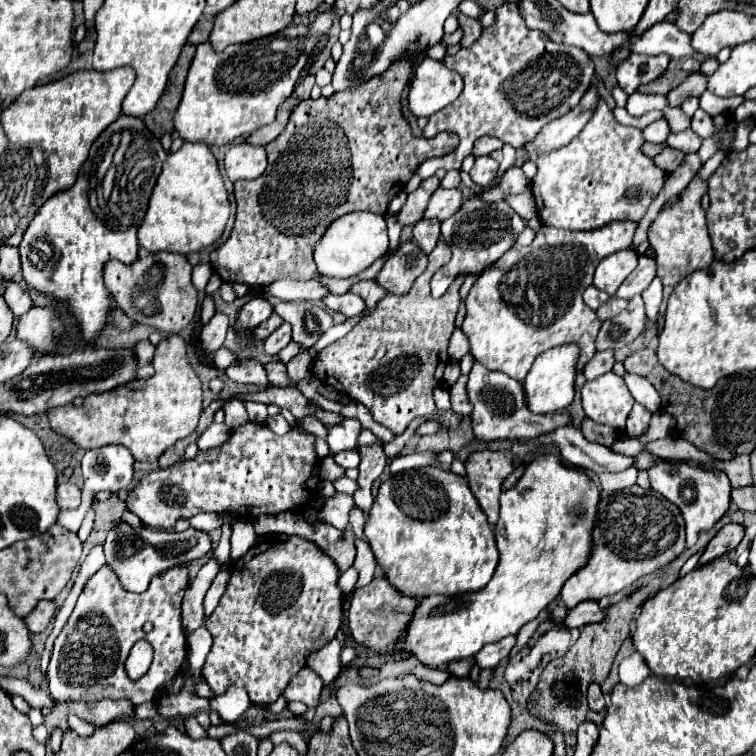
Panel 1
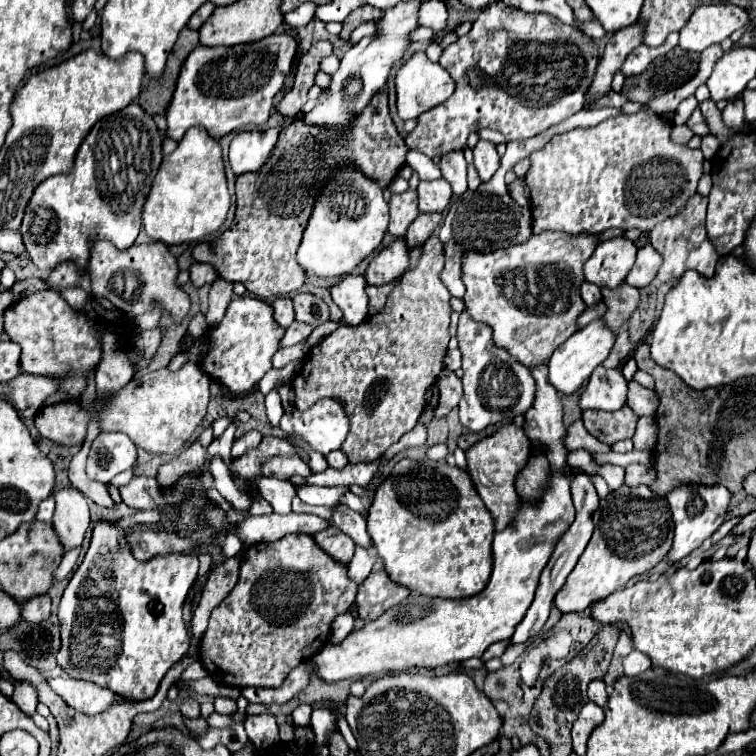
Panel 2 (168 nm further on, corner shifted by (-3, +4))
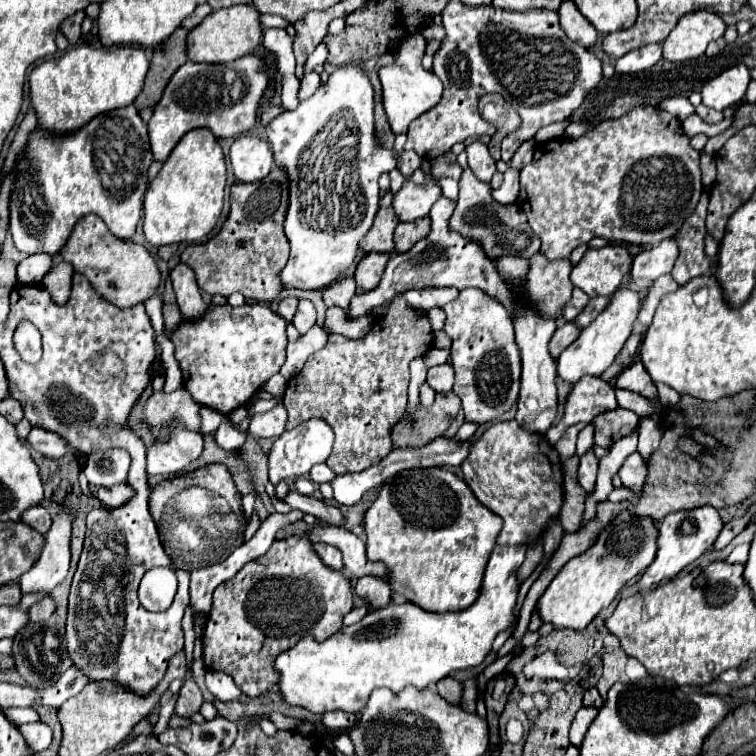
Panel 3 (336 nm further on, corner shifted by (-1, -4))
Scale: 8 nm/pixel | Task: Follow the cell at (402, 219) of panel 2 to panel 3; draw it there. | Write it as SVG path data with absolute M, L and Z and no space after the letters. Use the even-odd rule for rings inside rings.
M382 207L376 213L374 225L368 235L360 241L360 251L376 251L376 253L392 253L394 251L394 229L398 225L398 217L392 207Z

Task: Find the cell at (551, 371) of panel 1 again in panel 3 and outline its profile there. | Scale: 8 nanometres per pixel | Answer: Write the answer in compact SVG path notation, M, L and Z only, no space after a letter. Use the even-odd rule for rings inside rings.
M620 287L610 297L606 309L588 327L580 331L580 337L572 345L568 345L562 351L562 355L558 357L558 375L566 383L576 383L586 373L604 373L612 365L612 359L620 353L628 335L632 333L632 323L636 321L638 309L640 309L640 293L628 287Z

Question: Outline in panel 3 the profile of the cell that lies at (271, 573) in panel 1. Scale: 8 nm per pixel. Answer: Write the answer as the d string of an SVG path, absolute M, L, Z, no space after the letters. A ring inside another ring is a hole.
M306 537L278 539L260 559L244 565L232 581L214 591L214 605L202 633L204 663L208 669L232 675L244 695L260 697L276 685L272 669L276 655L296 645L306 633L324 641L342 627L348 611L352 611L350 581L320 561ZM270 579L280 579L284 587L268 585Z

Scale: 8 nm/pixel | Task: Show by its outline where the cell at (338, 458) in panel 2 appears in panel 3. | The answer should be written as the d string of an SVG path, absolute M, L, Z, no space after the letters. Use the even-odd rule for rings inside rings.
M320 463L320 465L314 465L312 471L310 471L310 479L314 483L328 483L332 481L332 477L336 477L336 473L332 469L328 469L326 463Z

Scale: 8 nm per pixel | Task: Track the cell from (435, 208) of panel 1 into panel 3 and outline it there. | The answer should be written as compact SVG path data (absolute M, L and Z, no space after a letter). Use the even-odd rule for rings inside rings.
M404 181L402 189L392 197L392 207L400 221L416 221L430 213L434 201L440 195L442 189L436 181L430 181L428 185L414 185L412 181Z

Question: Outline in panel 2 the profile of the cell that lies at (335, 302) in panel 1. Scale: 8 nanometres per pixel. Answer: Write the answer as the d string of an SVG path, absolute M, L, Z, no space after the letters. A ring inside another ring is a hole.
M348 275L336 287L330 289L334 303L342 309L344 321L350 325L358 325L366 319L368 295L364 287L366 287L364 275Z

